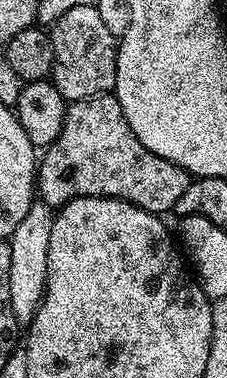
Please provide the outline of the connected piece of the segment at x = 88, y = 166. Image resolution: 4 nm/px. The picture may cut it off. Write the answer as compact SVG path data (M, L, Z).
M111 93L71 103L64 117L62 132L58 132L58 140L47 146L38 162L38 194L47 206L53 208L65 206L75 198L120 198L146 212L164 216L167 210L175 211L178 196L186 192L189 181L190 176L181 166L162 160L162 156L154 156L154 152L134 136L122 112L122 104L118 104Z

